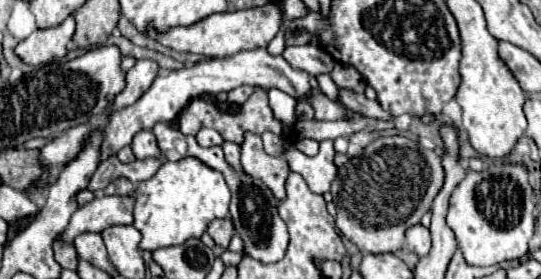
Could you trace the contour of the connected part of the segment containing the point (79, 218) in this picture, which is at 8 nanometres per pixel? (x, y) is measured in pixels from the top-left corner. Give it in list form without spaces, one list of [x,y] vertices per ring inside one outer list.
[[[95,196],[89,204],[75,210],[69,226],[59,236],[61,242],[73,244],[75,236],[83,232],[103,232],[109,226],[133,224],[133,196]]]

